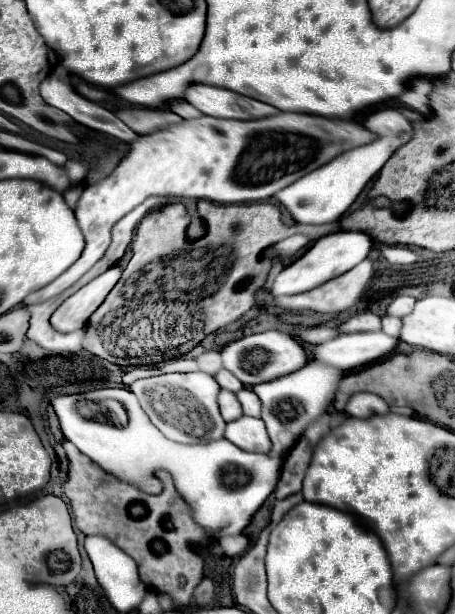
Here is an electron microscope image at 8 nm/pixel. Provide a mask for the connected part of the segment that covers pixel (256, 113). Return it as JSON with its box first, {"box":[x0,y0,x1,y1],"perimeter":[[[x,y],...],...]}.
{"box":[185,85,279,119],"perimeter":[[[189,85],[185,93],[185,101],[189,101],[193,107],[197,107],[201,113],[211,117],[223,117],[223,119],[263,119],[277,115],[279,109],[255,101],[251,97],[239,95],[229,89],[213,87],[213,85]]]}

